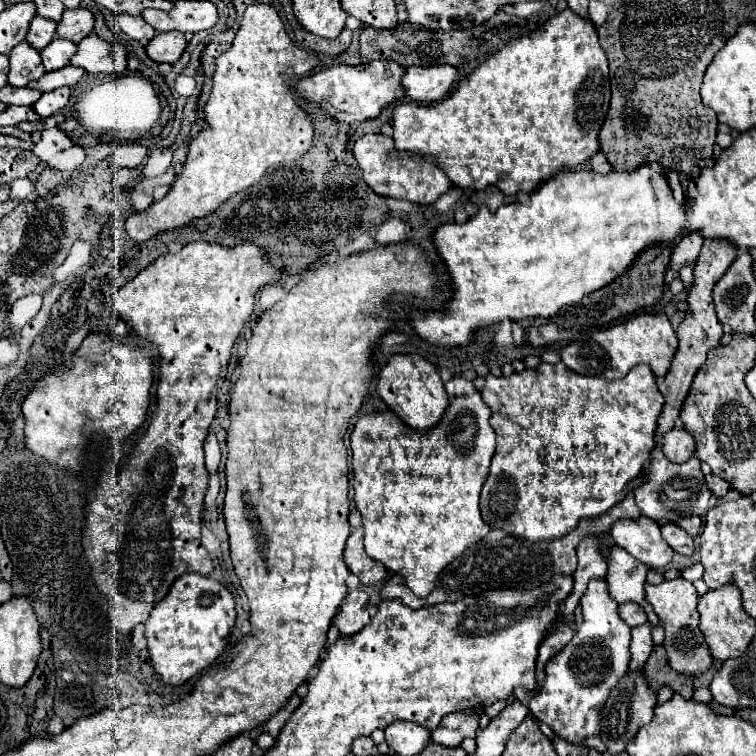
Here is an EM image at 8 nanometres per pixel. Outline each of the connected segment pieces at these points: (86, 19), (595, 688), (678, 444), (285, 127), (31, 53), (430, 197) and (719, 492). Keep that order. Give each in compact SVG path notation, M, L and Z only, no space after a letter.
M76 8L76 10L64 10L62 20L56 26L58 38L70 40L78 44L82 38L86 38L94 28L94 16L86 8Z
M604 578L590 580L580 598L584 622L578 626L572 642L546 664L546 680L540 694L518 688L514 696L526 700L532 716L546 722L554 734L570 744L586 750L606 752L600 740L600 710L616 682L624 676L630 664L630 626L618 616L618 604L610 598L608 582Z
M672 428L662 438L662 450L670 462L680 464L686 462L696 452L696 442L686 430Z
M260 2L250 4L244 12L242 24L236 32L232 46L216 60L216 70L212 76L212 92L204 106L206 126L190 142L188 158L182 166L182 172L176 174L166 198L150 204L140 214L128 216L124 224L126 234L134 242L146 242L160 232L186 226L218 210L220 204L228 200L232 194L254 186L270 166L292 162L304 156L312 146L314 128L310 116L298 106L290 80L312 74L318 64L320 62L316 56L310 56L306 50L292 44L292 40L284 30L282 20L278 18L276 10L270 4L260 4Z
M20 42L10 54L10 72L8 72L8 84L22 88L32 80L38 80L46 70L42 66L40 52L30 48L30 44Z
M366 134L354 144L354 158L364 172L366 184L380 196L402 198L418 204L434 204L444 192L452 188L450 178L436 164L426 162L414 152L394 150L394 140L384 134Z
M714 474L706 476L706 486L708 486L708 490L710 490L714 496L718 496L718 498L726 496L726 494L728 494L728 490L730 490L730 484L728 484L726 480L722 480L722 478L718 478L718 476L714 476Z

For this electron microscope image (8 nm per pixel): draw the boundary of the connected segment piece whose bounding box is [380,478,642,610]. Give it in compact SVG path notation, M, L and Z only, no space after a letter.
M636 478L634 482L628 484L626 488L626 498L616 504L614 508L610 508L610 512L596 516L596 518L586 518L578 524L578 528L558 540L550 540L550 542L530 542L530 540L520 540L514 538L510 534L506 534L504 530L492 530L490 532L490 542L484 540L478 546L468 548L458 560L454 560L446 572L442 572L438 576L438 584L434 586L434 590L430 592L430 596L426 598L418 598L414 596L414 592L410 592L410 588L406 588L406 582L402 580L402 576L392 576L390 580L386 580L380 598L382 600L400 600L402 604L406 604L412 610L424 608L424 604L438 604L438 602L454 602L454 600L462 600L464 596L474 596L486 590L494 590L494 588L522 588L522 590L532 590L536 586L542 586L546 580L550 580L556 574L574 574L576 566L578 566L578 558L576 558L576 546L582 538L586 538L588 534L604 534L612 528L612 524L620 518L638 518L640 514L636 514L636 504L634 504L634 494L632 490L642 484L642 478Z

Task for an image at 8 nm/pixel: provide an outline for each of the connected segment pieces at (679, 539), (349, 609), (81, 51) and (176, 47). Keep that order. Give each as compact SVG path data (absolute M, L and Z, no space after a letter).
M676 524L662 526L662 538L668 542L668 546L674 552L678 552L682 556L692 556L694 554L694 540L680 526L676 526Z
M350 590L340 612L334 618L334 624L340 636L354 636L370 622L368 596L362 590Z
M92 34L78 44L78 52L72 56L70 64L84 68L88 74L112 74L112 44Z
M164 32L156 34L150 44L146 46L146 54L150 60L162 64L174 64L180 60L182 52L186 48L186 38L182 32Z

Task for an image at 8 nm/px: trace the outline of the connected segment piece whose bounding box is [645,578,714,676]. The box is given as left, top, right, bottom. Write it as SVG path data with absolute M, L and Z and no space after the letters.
M674 578L668 582L662 582L658 586L650 586L645 584L646 600L652 604L654 612L658 614L660 622L666 628L666 638L664 638L664 648L668 652L670 658L670 666L680 672L680 674L692 674L692 676L700 676L702 672L706 672L714 660L710 658L708 650L706 650L706 642L702 640L700 634L700 614L698 614L698 594L696 588L692 586L692 582L682 580L682 578Z

